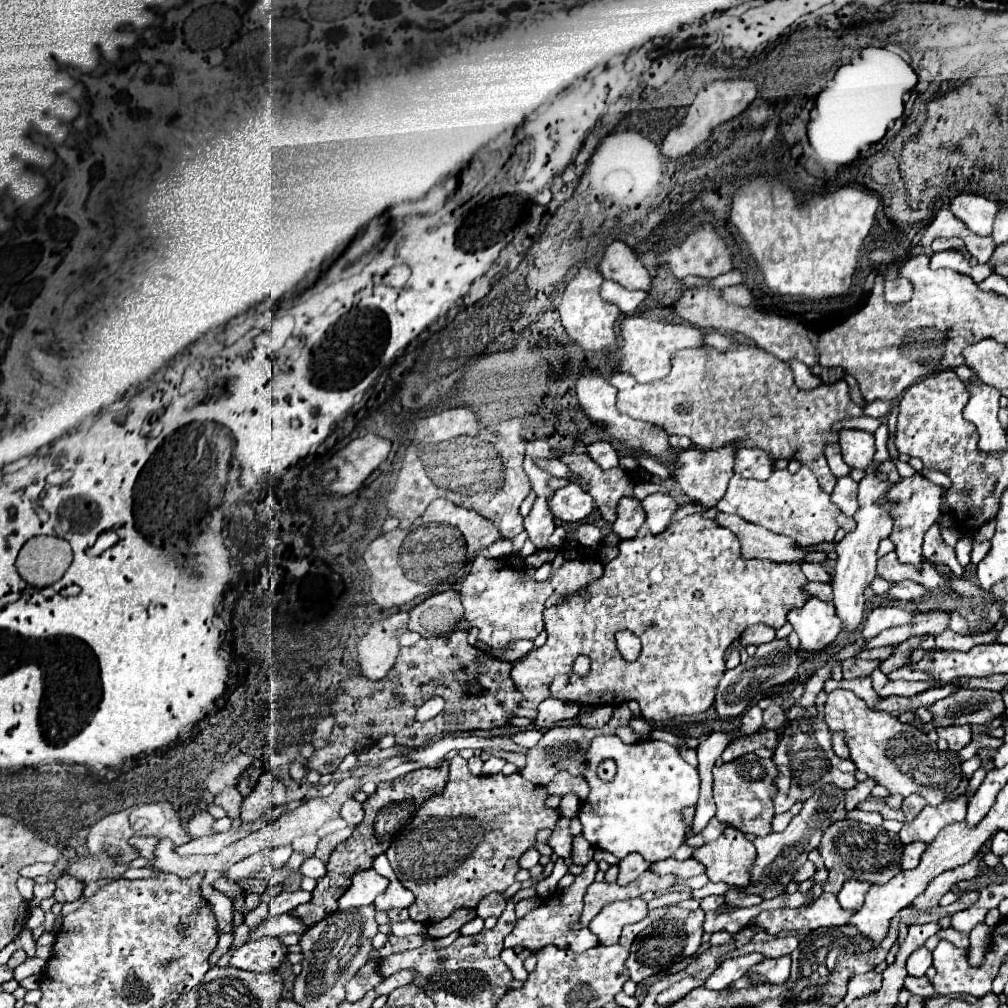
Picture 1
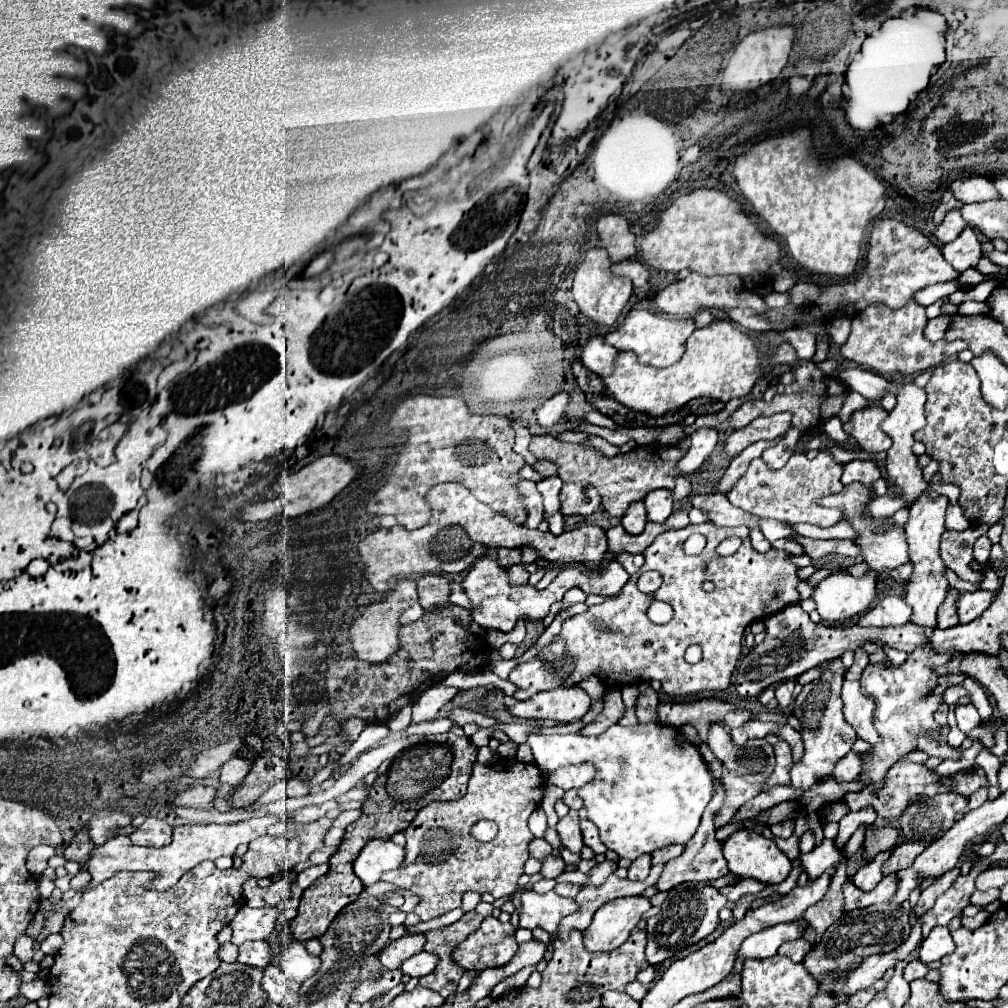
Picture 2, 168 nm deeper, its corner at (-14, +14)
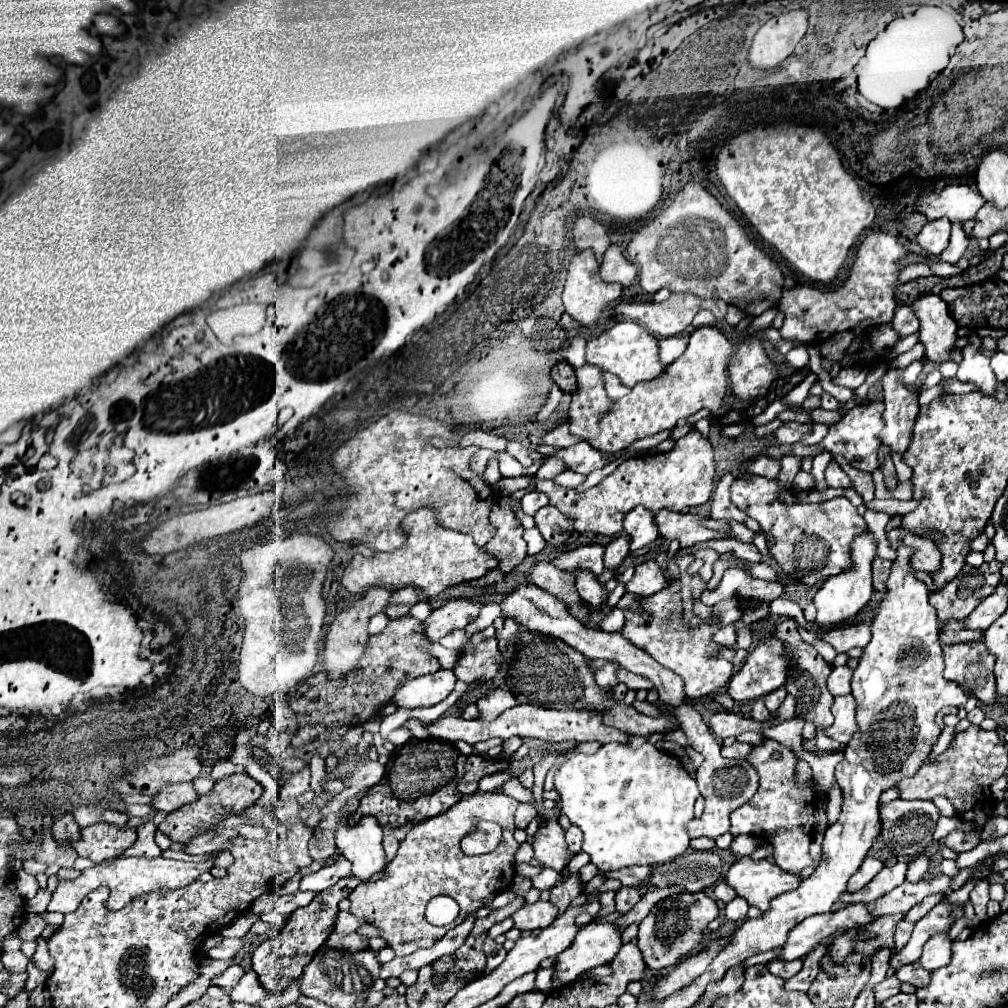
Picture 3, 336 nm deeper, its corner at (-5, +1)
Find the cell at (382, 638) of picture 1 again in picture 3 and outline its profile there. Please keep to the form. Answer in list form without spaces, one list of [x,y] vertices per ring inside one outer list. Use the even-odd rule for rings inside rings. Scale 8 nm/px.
[[[370,588],[370,590],[366,590],[366,594],[360,600],[356,600],[354,604],[346,606],[344,610],[340,610],[336,614],[336,618],[332,620],[330,630],[326,634],[326,642],[324,642],[324,670],[326,670],[328,678],[332,678],[332,680],[342,678],[356,666],[358,658],[362,658],[362,650],[366,650],[368,620],[374,614],[382,612],[388,600],[390,600],[390,592],[386,588]]]

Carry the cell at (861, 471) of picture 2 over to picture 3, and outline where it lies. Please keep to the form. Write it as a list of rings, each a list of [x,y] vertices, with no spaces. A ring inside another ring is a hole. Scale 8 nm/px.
[[[834,460],[828,464],[824,476],[826,476],[826,484],[830,488],[850,488],[852,486],[852,482],[848,480],[848,476],[840,470],[840,466]]]

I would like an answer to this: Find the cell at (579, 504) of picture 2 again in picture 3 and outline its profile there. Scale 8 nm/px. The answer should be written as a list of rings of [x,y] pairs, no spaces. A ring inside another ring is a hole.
[[[544,506],[534,514],[536,528],[540,530],[542,538],[552,546],[562,546],[572,534],[572,522],[566,518],[558,508]]]

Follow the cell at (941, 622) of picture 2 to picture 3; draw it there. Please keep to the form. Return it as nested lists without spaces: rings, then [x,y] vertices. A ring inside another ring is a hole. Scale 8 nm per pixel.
[[[984,562],[980,568],[964,566],[962,572],[940,592],[930,594],[930,604],[938,610],[940,626],[950,618],[966,618],[986,596],[994,594],[1000,576],[1000,562]]]

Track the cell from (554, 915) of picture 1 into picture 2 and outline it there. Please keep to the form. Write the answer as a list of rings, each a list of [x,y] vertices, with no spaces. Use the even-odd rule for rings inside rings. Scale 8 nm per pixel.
[[[525,891],[521,895],[521,921],[519,927],[523,929],[545,929],[547,933],[555,933],[559,929],[559,919],[575,913],[579,905],[575,899],[567,899],[549,891],[545,895],[537,895],[535,891]]]

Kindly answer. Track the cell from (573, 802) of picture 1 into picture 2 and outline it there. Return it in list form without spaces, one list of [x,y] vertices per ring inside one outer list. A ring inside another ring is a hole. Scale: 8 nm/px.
[[[569,789],[569,791],[563,795],[563,801],[565,801],[565,805],[567,805],[569,809],[575,809],[575,811],[583,809],[583,801],[579,799],[577,789]]]

